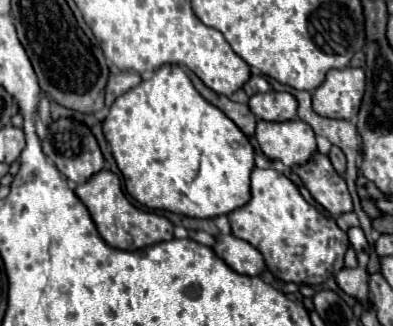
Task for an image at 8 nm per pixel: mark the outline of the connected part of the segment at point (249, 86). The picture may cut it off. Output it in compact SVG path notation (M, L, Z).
M251 75L249 81L243 85L243 89L245 89L245 93L251 97L251 95L255 95L255 93L271 91L271 85L265 81L265 77L261 77L261 75Z

